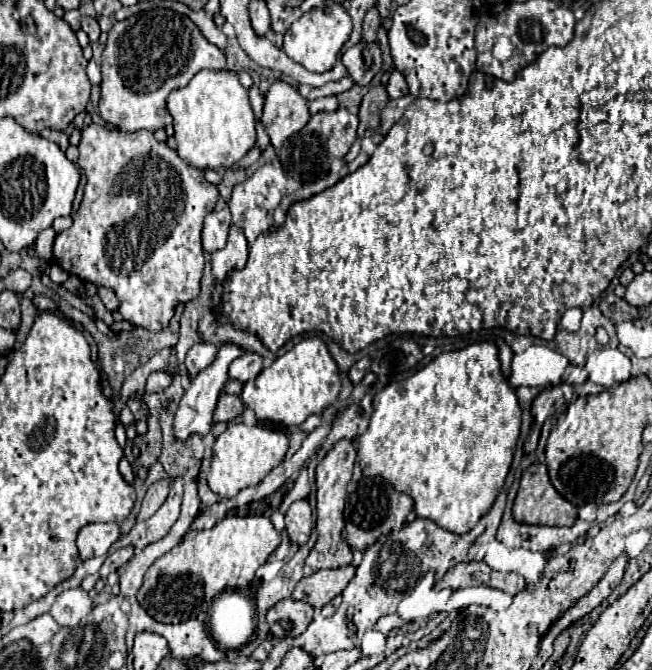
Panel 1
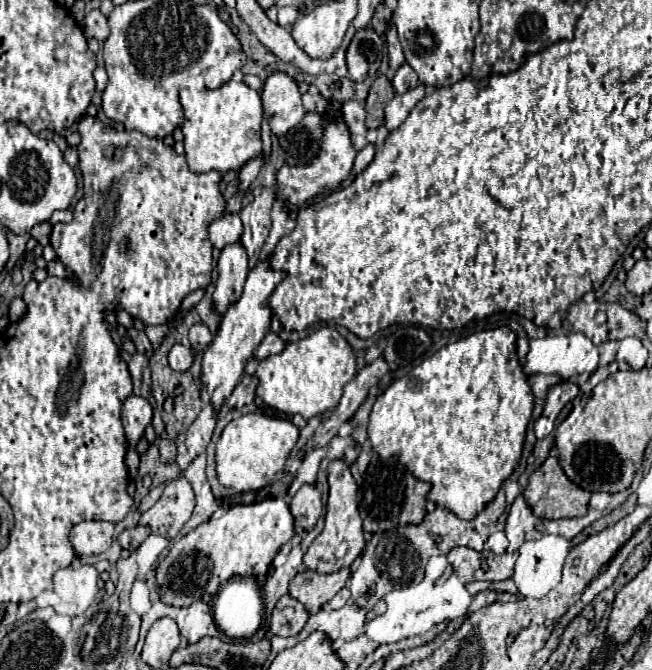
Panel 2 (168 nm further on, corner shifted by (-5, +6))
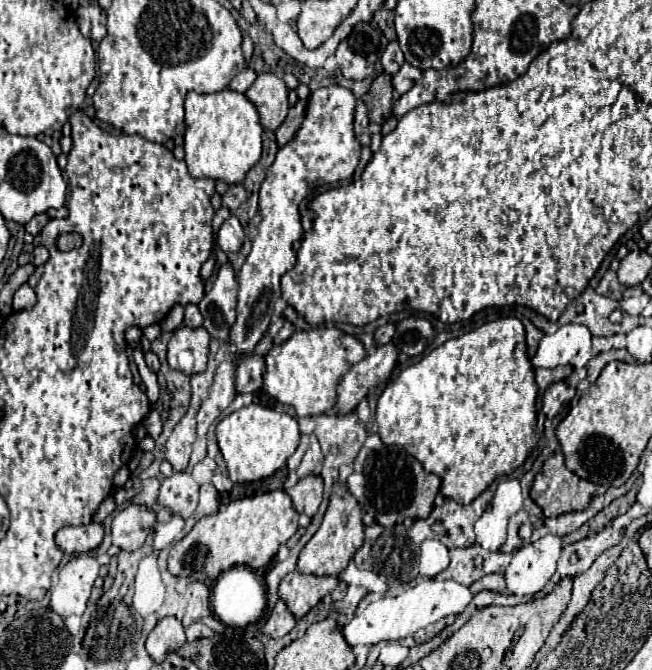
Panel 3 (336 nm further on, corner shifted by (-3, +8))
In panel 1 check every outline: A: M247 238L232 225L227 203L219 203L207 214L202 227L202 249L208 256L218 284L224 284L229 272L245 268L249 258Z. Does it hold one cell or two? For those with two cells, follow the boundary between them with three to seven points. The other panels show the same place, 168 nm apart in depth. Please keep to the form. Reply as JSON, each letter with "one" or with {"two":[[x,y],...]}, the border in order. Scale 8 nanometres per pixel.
{"A":{"two":[[232,225],[229,228],[225,245],[221,249],[214,250],[207,255]]}}

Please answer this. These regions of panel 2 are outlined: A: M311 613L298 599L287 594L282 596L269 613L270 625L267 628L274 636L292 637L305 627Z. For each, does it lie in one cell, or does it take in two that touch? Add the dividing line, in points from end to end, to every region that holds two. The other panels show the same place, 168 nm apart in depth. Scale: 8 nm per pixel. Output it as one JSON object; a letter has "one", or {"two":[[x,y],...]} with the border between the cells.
{"A":"one"}

